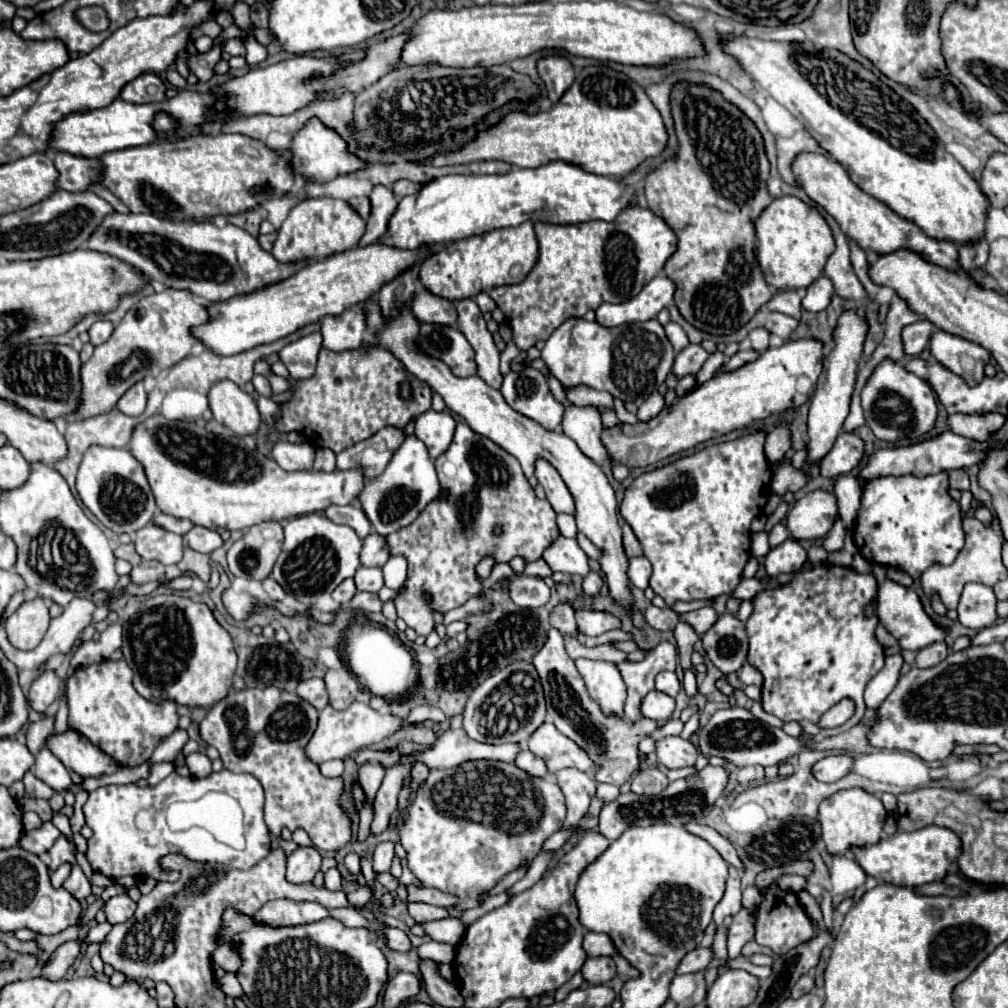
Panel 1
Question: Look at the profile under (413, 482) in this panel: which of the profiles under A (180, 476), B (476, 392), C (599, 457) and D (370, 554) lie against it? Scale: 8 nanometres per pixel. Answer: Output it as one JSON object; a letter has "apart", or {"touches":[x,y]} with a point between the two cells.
{"A":{"touches":[360,491]},"B":"apart","C":"apart","D":{"touches":[379,534]}}

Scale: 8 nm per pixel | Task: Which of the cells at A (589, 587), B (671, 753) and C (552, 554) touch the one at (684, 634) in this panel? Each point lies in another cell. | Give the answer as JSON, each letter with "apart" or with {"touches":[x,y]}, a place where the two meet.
{"A":"apart","B":"apart","C":"apart"}

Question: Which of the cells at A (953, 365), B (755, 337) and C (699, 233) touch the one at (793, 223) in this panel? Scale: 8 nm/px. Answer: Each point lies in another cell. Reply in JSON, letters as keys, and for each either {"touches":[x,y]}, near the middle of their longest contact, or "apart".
{"A":"apart","B":"apart","C":{"touches":[755,249]}}

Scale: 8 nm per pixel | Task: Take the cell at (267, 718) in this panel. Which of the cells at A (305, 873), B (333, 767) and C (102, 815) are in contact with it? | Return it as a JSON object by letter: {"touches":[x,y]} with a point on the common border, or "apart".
{"A":{"touches":[317,849]},"B":{"touches":[325,776]},"C":{"touches":[262,790]}}

